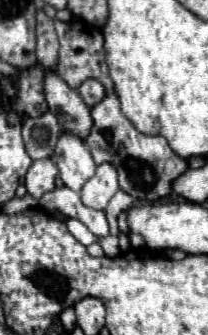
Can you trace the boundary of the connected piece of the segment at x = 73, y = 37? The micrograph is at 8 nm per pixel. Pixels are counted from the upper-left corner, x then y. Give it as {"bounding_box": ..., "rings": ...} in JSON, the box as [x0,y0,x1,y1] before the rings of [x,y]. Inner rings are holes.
{"bounding_box":[55,20,113,94],"rings":[[[57,20],[55,28],[57,28],[57,34],[59,34],[59,44],[61,44],[59,64],[57,64],[59,76],[63,76],[63,80],[75,90],[79,88],[79,84],[83,84],[83,80],[95,78],[105,86],[107,94],[113,94],[113,82],[109,78],[109,70],[107,70],[107,64],[105,64],[105,50],[103,50],[101,30],[93,28],[93,40],[91,40],[91,34],[85,28],[85,24],[79,24],[77,20],[71,20],[71,22],[59,22]],[[91,48],[93,48],[93,52],[91,52]]]}

